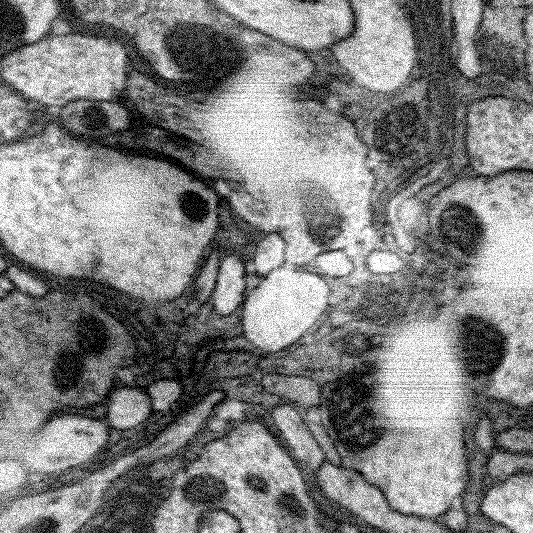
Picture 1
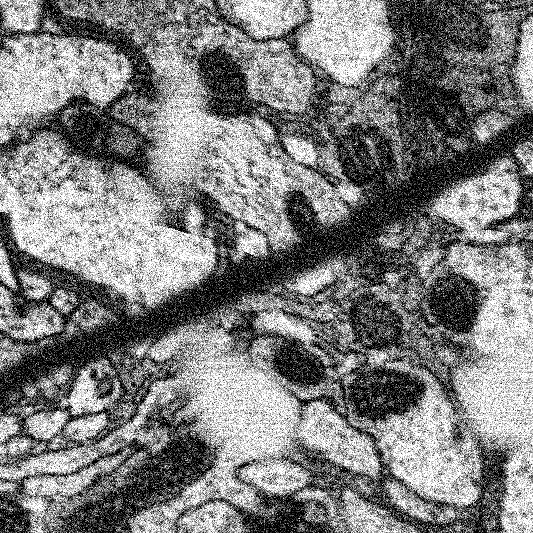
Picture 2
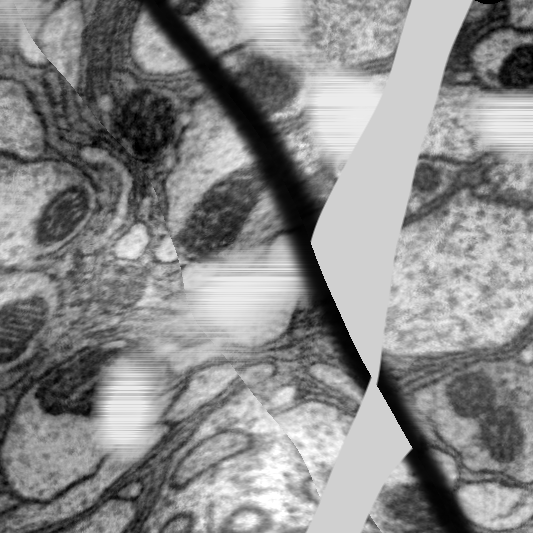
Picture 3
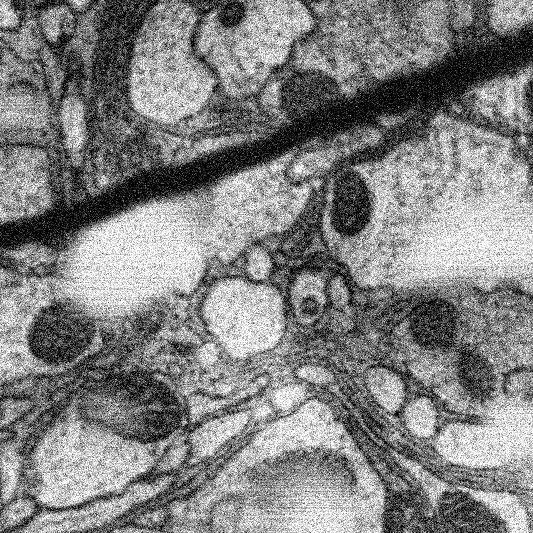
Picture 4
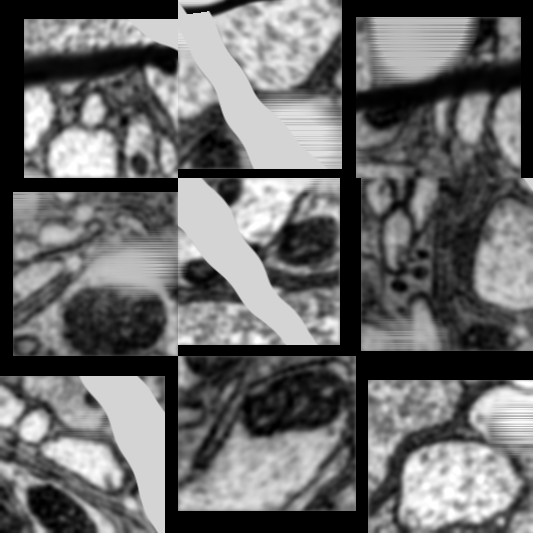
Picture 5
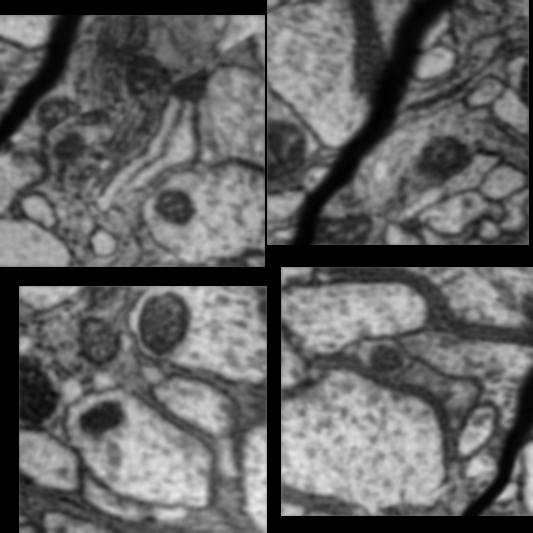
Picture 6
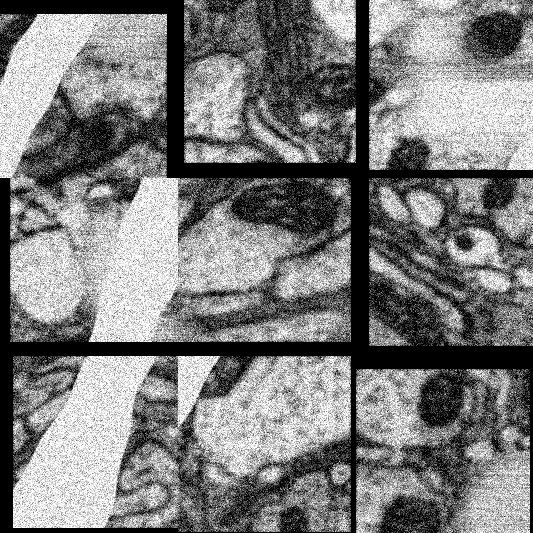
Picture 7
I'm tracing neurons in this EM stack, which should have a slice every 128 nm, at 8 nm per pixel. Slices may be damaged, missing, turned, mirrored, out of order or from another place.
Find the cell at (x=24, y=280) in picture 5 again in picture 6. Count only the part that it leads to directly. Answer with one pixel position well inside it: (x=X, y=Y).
(x=509, y=109)

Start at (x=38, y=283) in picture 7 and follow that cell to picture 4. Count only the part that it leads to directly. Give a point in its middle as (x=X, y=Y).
(x=247, y=320)

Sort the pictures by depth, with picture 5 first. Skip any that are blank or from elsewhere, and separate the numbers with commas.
5, 4, 3, 1, 7, 2, 6

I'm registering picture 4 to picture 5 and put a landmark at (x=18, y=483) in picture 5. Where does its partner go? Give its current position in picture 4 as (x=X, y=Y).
(x=426, y=492)

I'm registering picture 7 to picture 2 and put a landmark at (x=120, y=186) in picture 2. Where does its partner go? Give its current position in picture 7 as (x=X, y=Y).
(x=271, y=360)

